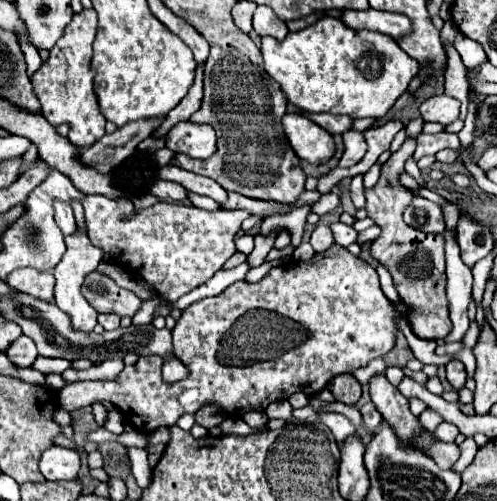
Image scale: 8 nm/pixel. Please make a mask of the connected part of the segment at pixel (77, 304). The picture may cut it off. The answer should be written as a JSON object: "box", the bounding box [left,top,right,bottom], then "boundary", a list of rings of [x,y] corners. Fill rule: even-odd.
{"box":[53,229,102,333],"boundary":[[[80,229],[76,231],[76,235],[66,237],[66,247],[68,247],[68,249],[66,249],[64,257],[60,259],[60,263],[54,267],[53,271],[54,277],[56,277],[56,293],[54,293],[56,305],[70,317],[72,329],[82,331],[82,333],[92,333],[94,327],[96,327],[96,317],[98,317],[98,313],[96,313],[96,309],[90,307],[90,303],[82,297],[80,285],[82,285],[84,277],[86,277],[90,271],[94,271],[94,269],[98,267],[98,263],[100,263],[100,259],[102,259],[102,253],[100,253],[100,249],[96,249],[94,245],[90,245],[90,239],[88,239]]]}

